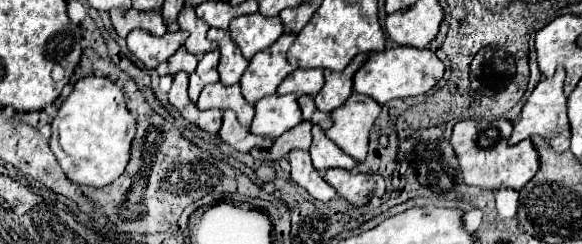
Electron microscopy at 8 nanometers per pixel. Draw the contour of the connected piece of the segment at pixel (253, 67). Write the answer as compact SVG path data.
M283 33L265 51L253 55L247 71L241 77L241 91L249 103L257 103L265 95L273 95L279 83L293 71L293 65L289 65L285 59L285 53L295 37L297 35Z

